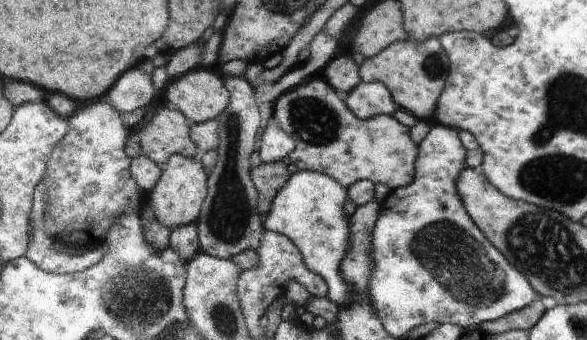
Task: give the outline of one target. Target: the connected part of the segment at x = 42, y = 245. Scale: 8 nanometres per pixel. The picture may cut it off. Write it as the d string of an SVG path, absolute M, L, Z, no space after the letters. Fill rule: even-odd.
M40 181L34 188L34 210L29 224L29 247L25 256L36 263L42 270L56 274L82 272L94 266L102 257L104 248L89 250L81 255L69 257L55 251L49 244L49 238L43 231L43 215L47 202L47 184Z

